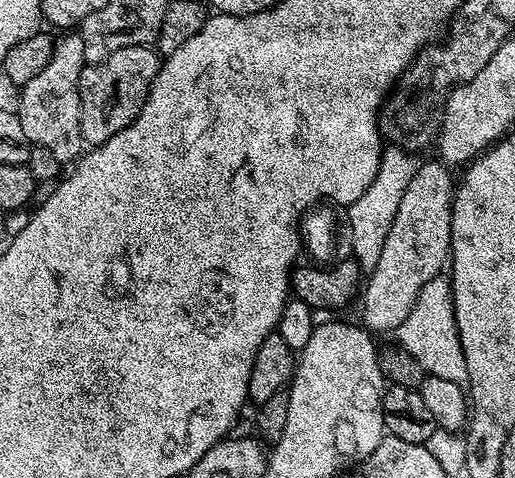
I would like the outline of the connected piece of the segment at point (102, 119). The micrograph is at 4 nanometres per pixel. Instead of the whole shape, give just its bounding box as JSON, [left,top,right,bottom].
[79,45,162,146]

